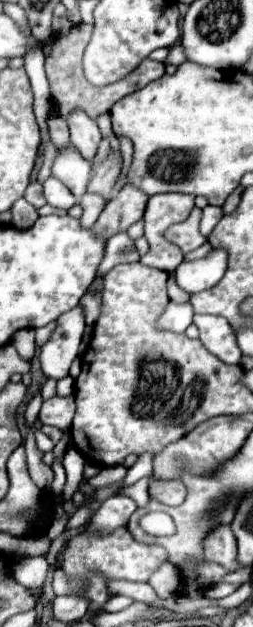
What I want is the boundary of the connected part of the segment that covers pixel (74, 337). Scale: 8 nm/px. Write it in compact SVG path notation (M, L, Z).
M82 305L58 317L58 325L50 341L42 347L40 361L46 377L62 379L68 375L72 361L78 357L78 347L84 335L84 309Z

